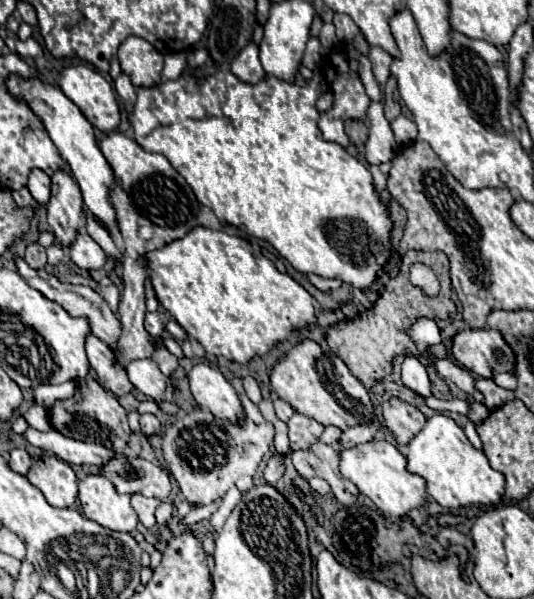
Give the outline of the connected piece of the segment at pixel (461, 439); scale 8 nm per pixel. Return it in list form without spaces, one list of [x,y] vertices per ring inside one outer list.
[[[434,414],[408,446],[408,470],[426,478],[428,496],[446,508],[464,508],[470,504],[498,504],[504,496],[504,474],[494,470],[482,450],[476,450],[464,430],[444,414]]]

